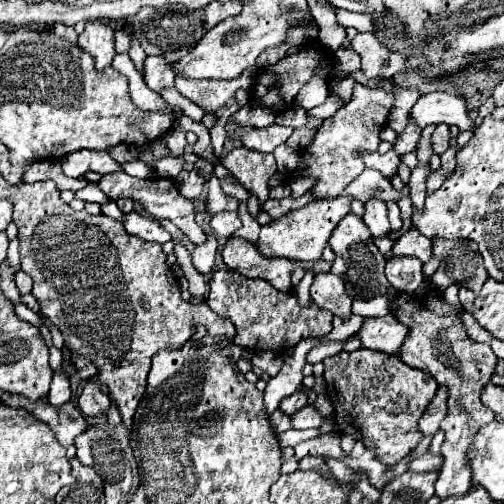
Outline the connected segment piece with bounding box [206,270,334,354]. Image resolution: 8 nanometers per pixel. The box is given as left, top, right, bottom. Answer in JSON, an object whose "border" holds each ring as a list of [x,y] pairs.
{"border":[[[234,270],[214,272],[210,278],[210,294],[206,304],[218,316],[232,320],[236,326],[236,344],[254,352],[272,350],[276,354],[288,354],[300,340],[326,336],[332,330],[332,314],[318,310],[318,306],[300,306],[292,292],[276,290],[268,280],[246,278]]]}

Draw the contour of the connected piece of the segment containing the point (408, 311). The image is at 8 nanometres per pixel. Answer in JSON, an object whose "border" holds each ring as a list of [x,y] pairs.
{"border":[[[422,284],[416,292],[410,294],[402,292],[392,302],[392,314],[400,322],[410,326],[410,338],[406,338],[400,350],[402,362],[432,374],[432,378],[438,384],[446,386],[450,392],[448,416],[440,422],[440,430],[444,430],[446,434],[446,440],[442,444],[444,460],[456,460],[456,466],[442,466],[436,480],[436,496],[462,496],[470,490],[470,468],[466,468],[466,450],[472,444],[474,432],[486,422],[494,420],[494,412],[486,410],[480,402],[480,390],[488,384],[498,358],[488,344],[478,344],[466,334],[464,326],[458,320],[458,310],[444,302],[442,294],[434,294],[434,288],[430,284]]]}

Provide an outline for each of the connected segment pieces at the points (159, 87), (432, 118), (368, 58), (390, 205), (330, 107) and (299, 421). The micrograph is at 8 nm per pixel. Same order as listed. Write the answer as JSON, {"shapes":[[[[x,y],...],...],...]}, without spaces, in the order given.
{"shapes":[[[[148,56],[144,62],[144,80],[150,90],[162,94],[168,88],[174,88],[174,72],[168,68],[168,62],[162,56]]],[[[432,92],[418,98],[418,102],[410,110],[410,120],[420,128],[428,124],[448,124],[458,126],[460,130],[472,130],[472,120],[468,118],[468,110],[464,100],[450,92]]],[[[358,32],[354,36],[354,40],[350,42],[350,50],[354,50],[356,54],[360,54],[362,58],[362,72],[366,78],[374,78],[382,72],[382,62],[388,60],[388,76],[394,76],[402,70],[406,58],[404,54],[394,54],[390,52],[386,46],[382,46],[382,42],[378,40],[376,34],[372,32]]],[[[387,202],[386,205],[388,210],[388,219],[395,234],[393,241],[396,242],[400,237],[398,232],[401,230],[403,224],[400,217],[400,210],[397,202]]],[[[326,98],[326,102],[322,104],[322,106],[318,106],[318,108],[312,108],[312,110],[306,110],[306,116],[310,116],[310,118],[322,118],[322,120],[326,120],[326,118],[330,118],[334,112],[338,110],[338,102],[334,100],[334,98]]],[[[310,404],[290,416],[292,428],[298,428],[298,430],[302,430],[302,428],[318,428],[322,422],[324,422],[324,418]]]]}

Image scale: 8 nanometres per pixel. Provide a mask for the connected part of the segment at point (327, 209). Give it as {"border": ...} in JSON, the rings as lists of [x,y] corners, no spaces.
{"border":[[[338,196],[332,200],[314,200],[294,212],[284,214],[282,218],[276,218],[274,222],[262,226],[260,252],[268,258],[296,258],[296,260],[318,260],[322,256],[322,250],[326,248],[332,230],[338,226],[338,222],[350,214],[350,196]]]}

